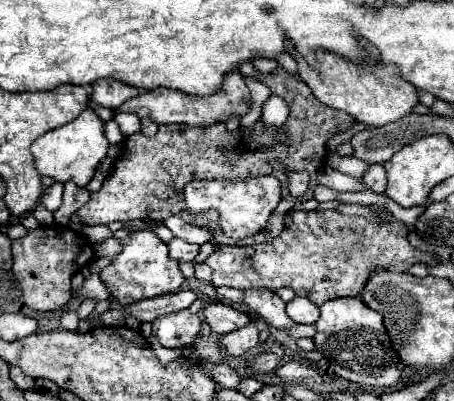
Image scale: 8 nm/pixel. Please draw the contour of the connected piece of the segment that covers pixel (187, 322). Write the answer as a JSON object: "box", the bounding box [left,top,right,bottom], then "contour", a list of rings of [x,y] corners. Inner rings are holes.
{"box":[153,309,201,347],"contour":[[[189,309],[153,321],[153,333],[163,347],[189,347],[201,329],[199,315]]]}

